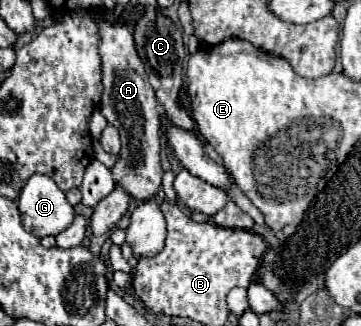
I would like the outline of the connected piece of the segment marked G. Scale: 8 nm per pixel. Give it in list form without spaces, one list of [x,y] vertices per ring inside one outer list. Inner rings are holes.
[[[39,173],[27,179],[17,205],[23,227],[37,237],[55,237],[75,219],[75,209],[65,199],[65,193],[55,185],[53,179]]]

